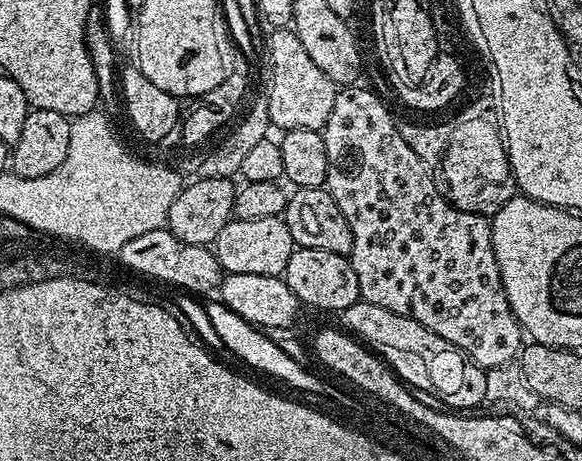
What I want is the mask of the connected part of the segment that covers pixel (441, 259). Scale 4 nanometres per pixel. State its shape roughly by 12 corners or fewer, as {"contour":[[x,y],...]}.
{"contour":[[374,92],[322,129],[361,300],[513,362],[491,222]]}

